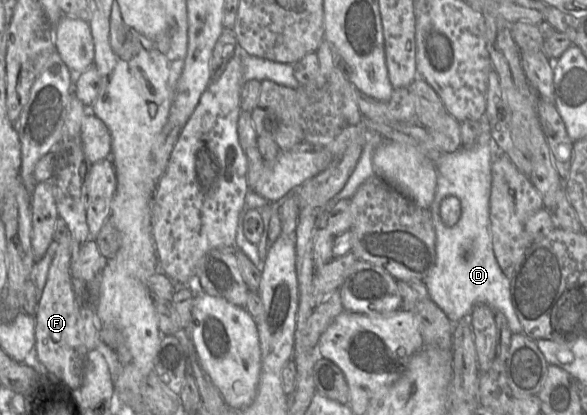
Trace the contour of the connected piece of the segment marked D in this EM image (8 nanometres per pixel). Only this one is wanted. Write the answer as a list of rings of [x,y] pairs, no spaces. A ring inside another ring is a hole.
[[[483,117],[477,142],[470,148],[443,153],[435,163],[437,186],[429,208],[435,231],[435,264],[424,280],[429,298],[445,313],[452,323],[468,319],[476,304],[490,306],[501,312],[512,333],[521,333],[522,326],[514,312],[510,298],[510,280],[504,275],[495,258],[489,230],[489,197],[491,164],[498,153],[491,135],[490,124]],[[447,196],[455,196],[461,203],[458,222],[447,227],[440,217],[440,204]]]

